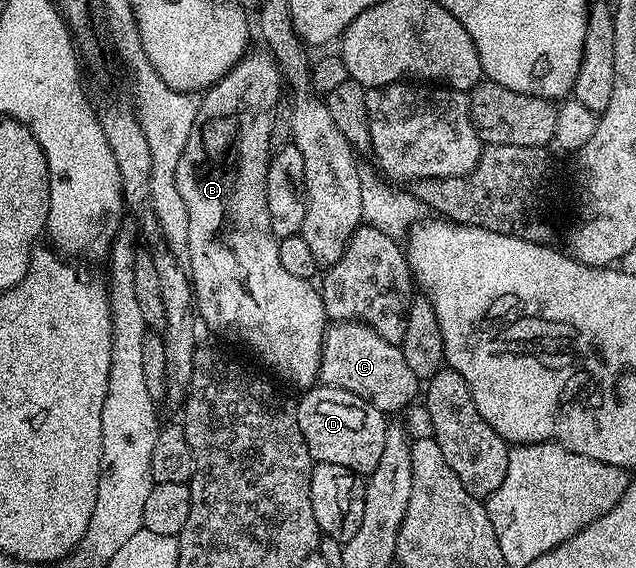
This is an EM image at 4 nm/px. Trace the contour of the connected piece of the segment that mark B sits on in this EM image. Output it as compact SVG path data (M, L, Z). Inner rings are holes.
M251 50L242 56L242 60L234 66L219 83L207 87L198 104L198 112L192 125L192 133L188 133L188 145L184 145L184 153L180 153L180 165L176 165L176 189L180 189L180 197L184 200L184 209L188 209L188 253L184 256L190 272L190 282L194 288L194 301L197 314L215 331L234 343L243 343L268 370L271 376L279 375L286 383L294 387L309 389L319 382L322 369L322 348L326 341L328 320L322 292L309 279L292 277L292 273L280 265L280 249L278 240L272 233L272 225L268 217L268 201L266 200L266 171L270 168L272 150L269 147L269 134L272 128L273 111L279 99L284 95L284 76L278 70L277 62L269 50Z

